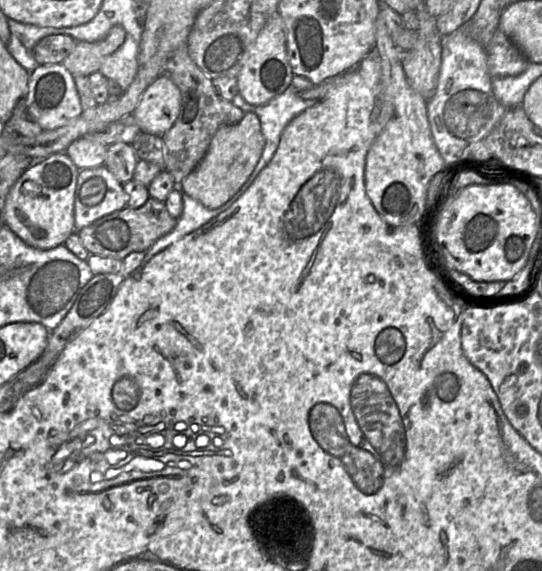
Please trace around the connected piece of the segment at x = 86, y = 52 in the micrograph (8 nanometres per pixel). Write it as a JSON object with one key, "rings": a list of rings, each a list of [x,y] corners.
{"rings":[[[115,25],[100,41],[77,42],[73,51],[63,60],[62,65],[73,76],[89,77],[99,71],[104,60],[113,54],[124,40],[124,29],[120,25]]]}

